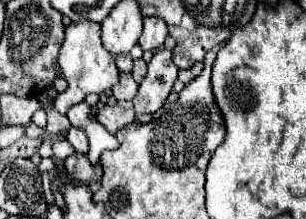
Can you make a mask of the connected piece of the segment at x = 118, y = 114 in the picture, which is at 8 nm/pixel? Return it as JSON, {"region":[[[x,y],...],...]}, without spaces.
{"region":[[[107,105],[105,109],[97,111],[97,121],[111,133],[117,133],[123,125],[129,125],[135,121],[133,107],[121,107],[121,105]]]}

